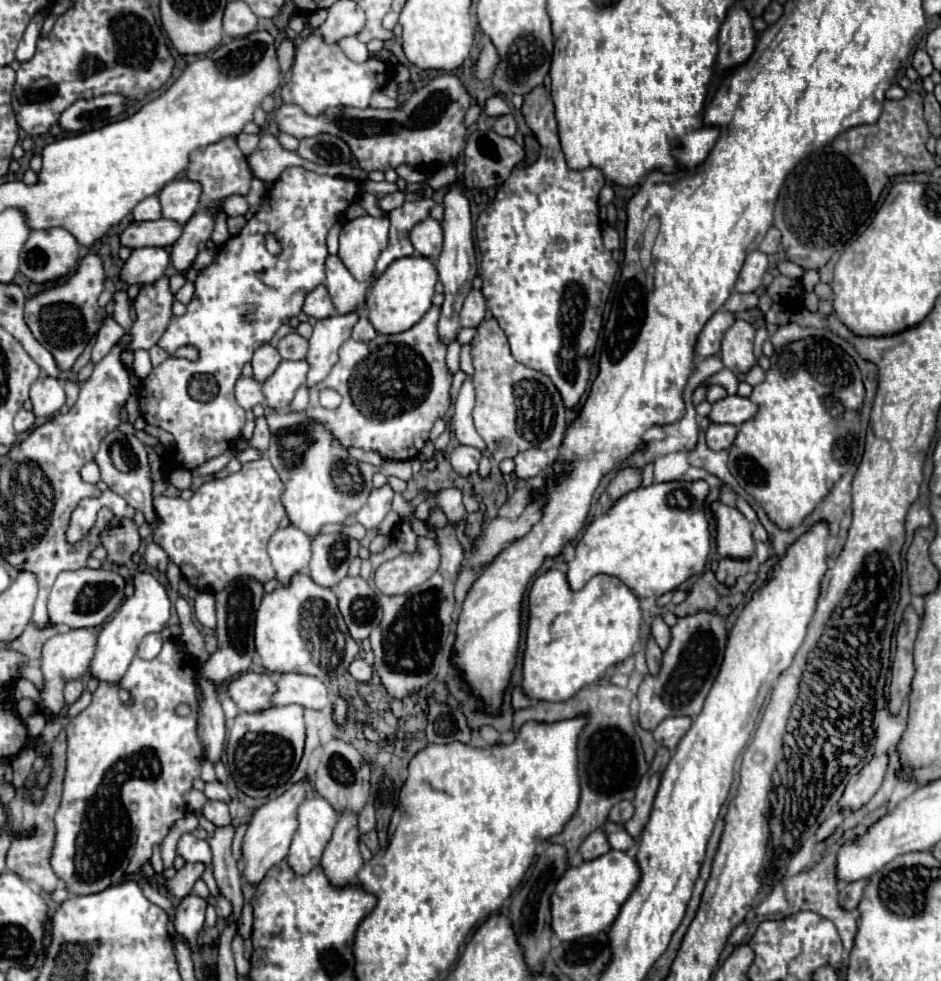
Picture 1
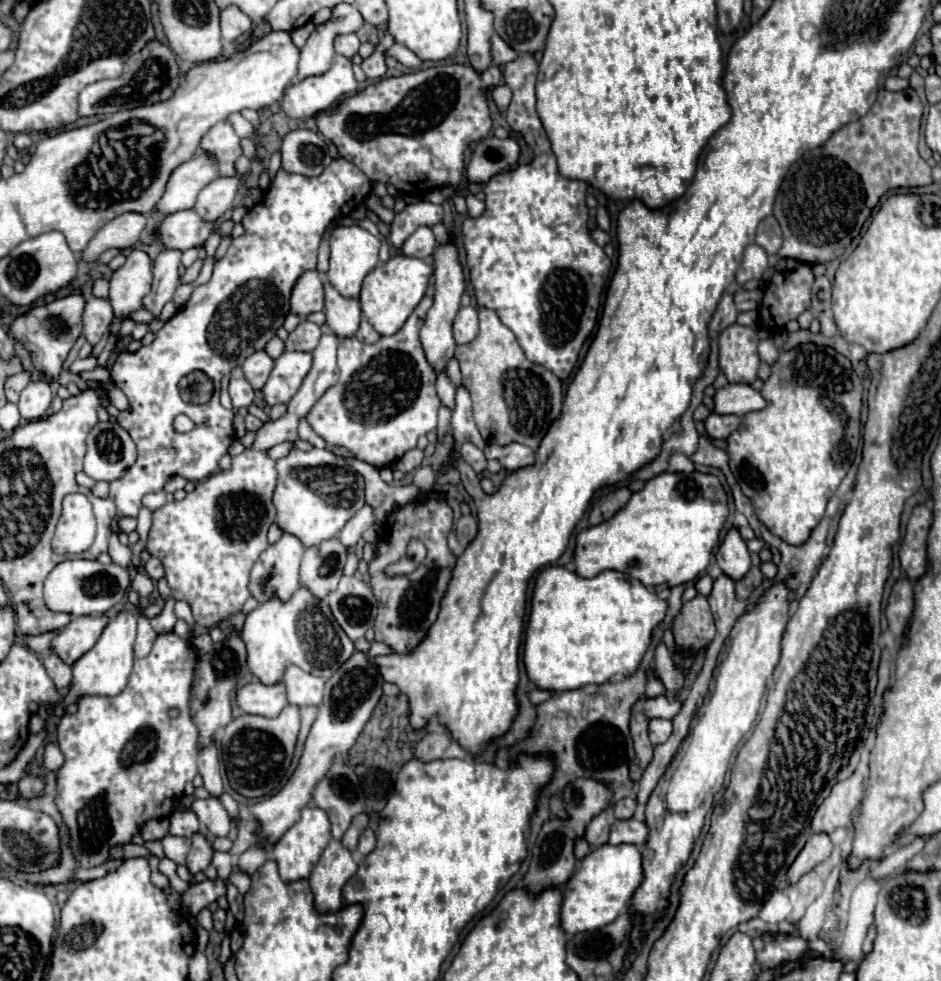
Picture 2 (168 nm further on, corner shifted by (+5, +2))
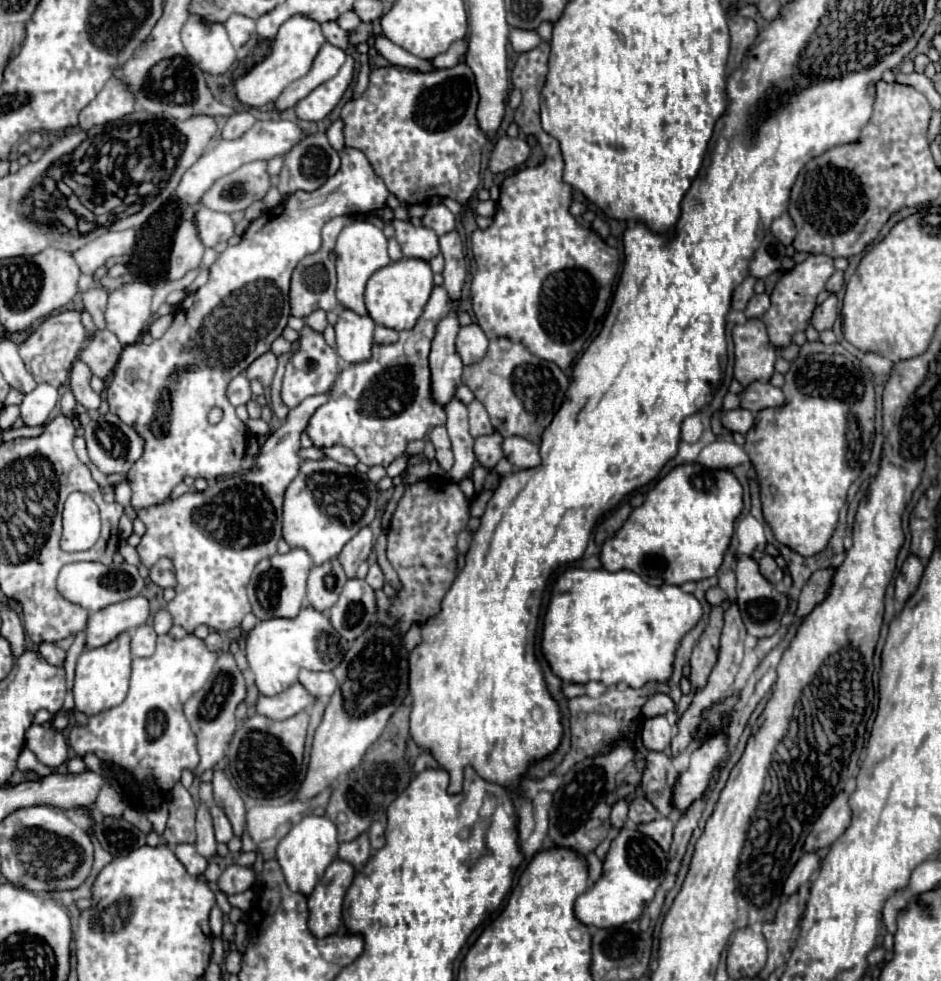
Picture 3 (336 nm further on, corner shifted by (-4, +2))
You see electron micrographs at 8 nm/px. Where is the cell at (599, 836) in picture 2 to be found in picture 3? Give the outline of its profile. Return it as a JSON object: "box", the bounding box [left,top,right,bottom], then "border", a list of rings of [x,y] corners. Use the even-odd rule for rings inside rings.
{"box":[611,799,627,829],"border":[[[621,799],[613,809],[611,809],[611,825],[615,829],[621,829],[627,821],[627,801]]]}

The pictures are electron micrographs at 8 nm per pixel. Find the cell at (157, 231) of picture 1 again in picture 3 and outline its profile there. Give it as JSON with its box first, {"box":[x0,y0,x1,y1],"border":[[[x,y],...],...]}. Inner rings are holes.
{"box":[195,207,235,247],"border":[[[205,207],[195,213],[195,225],[205,247],[215,247],[219,241],[229,241],[235,235],[233,219],[227,213],[217,213]]]}

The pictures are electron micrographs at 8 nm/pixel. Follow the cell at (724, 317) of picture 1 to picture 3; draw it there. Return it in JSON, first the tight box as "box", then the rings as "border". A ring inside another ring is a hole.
{"box":[731,277,755,311],"border":[[[747,277],[735,291],[733,291],[733,301],[731,301],[731,309],[733,311],[743,311],[749,297],[753,295],[753,285],[755,285],[755,279],[753,277]]]}

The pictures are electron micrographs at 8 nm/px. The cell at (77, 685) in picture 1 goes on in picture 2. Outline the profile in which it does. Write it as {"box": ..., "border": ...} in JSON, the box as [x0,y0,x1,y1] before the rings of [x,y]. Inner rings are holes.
{"box":[42,653,72,689],"border":[[[56,653],[46,655],[42,659],[42,663],[44,663],[50,679],[56,683],[58,689],[64,689],[64,687],[70,685],[70,681],[72,681],[72,669],[64,661],[60,661],[60,657],[56,657]]]}

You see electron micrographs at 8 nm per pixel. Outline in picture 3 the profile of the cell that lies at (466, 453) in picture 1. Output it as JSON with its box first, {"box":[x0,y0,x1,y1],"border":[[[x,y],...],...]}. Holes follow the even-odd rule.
{"box":[475,433,503,471],"border":[[[499,433],[475,439],[475,457],[477,457],[479,465],[485,467],[487,471],[491,471],[497,465],[497,461],[503,457],[501,441],[503,441],[503,437]]]}

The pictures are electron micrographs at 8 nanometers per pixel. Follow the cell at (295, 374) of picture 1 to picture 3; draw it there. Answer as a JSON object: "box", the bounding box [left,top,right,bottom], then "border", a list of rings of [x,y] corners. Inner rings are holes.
{"box":[281,327,339,407],"border":[[[305,327],[301,333],[299,333],[299,341],[301,341],[301,349],[299,353],[295,353],[291,357],[291,361],[287,363],[287,369],[285,369],[285,377],[283,377],[283,389],[281,389],[281,397],[283,397],[283,403],[287,407],[297,407],[305,397],[309,395],[317,395],[317,393],[323,393],[327,391],[337,375],[339,375],[339,357],[337,353],[325,343],[323,335],[311,331],[309,327]]]}

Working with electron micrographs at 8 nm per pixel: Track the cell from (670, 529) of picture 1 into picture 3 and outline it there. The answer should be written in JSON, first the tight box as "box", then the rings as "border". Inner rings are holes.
{"box":[601,463,743,585],"border":[[[699,463],[679,465],[669,471],[645,497],[645,503],[629,515],[629,521],[603,543],[601,565],[605,571],[629,569],[649,585],[683,585],[685,581],[701,581],[717,573],[723,563],[723,553],[733,535],[733,523],[743,509],[743,487],[727,469],[709,469]]]}

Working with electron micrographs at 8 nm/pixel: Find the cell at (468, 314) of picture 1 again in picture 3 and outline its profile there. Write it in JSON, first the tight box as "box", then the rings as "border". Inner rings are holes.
{"box":[457,323,487,365],"border":[[[469,323],[461,327],[457,335],[457,351],[467,365],[469,361],[479,361],[487,349],[487,335],[477,323]]]}

